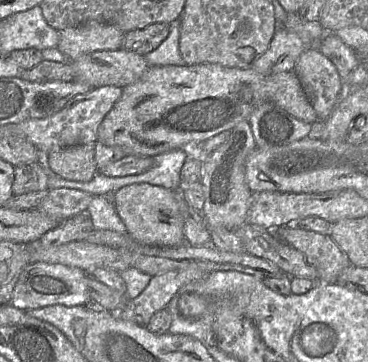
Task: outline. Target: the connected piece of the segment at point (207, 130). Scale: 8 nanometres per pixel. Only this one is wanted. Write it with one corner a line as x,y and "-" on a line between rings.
215,63
150,66
138,80
122,88
120,98
98,127
97,141
118,146
126,155
153,157
166,151
181,149
189,142
203,142
222,131
231,130
240,121
248,119
255,107
266,101
274,102
304,122
312,124
318,120
294,70
266,76
252,67
232,68

